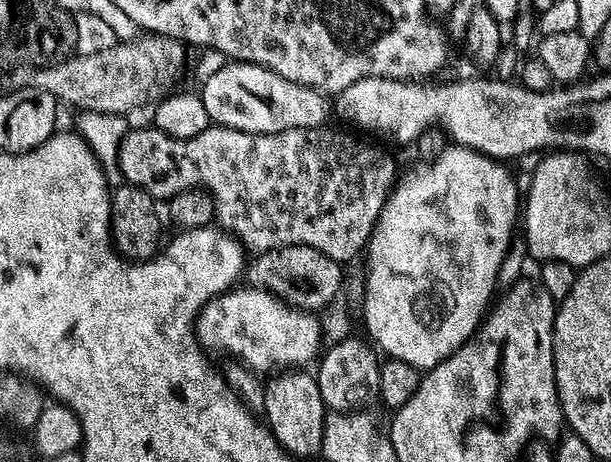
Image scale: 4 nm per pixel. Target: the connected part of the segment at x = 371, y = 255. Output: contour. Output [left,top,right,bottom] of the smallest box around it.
[363,144,521,372]

